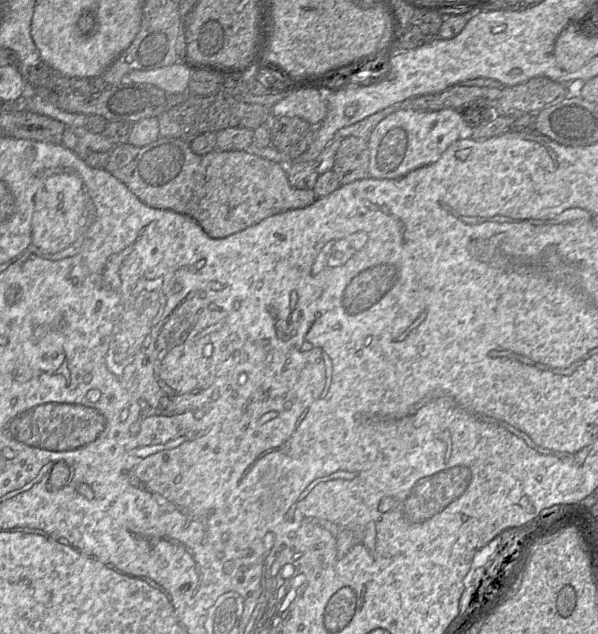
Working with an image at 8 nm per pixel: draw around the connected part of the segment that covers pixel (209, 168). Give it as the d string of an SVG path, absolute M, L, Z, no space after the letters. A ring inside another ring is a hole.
M125 121L107 123L101 135L115 146L109 152L109 162L105 169L124 183L145 205L189 215L212 239L226 238L269 216L291 209L305 208L316 200L313 189L297 189L290 185L286 164L259 157L250 150L215 150L205 155L197 155L192 151L190 142L170 137L159 137L142 147L133 146L127 143L133 124Z

